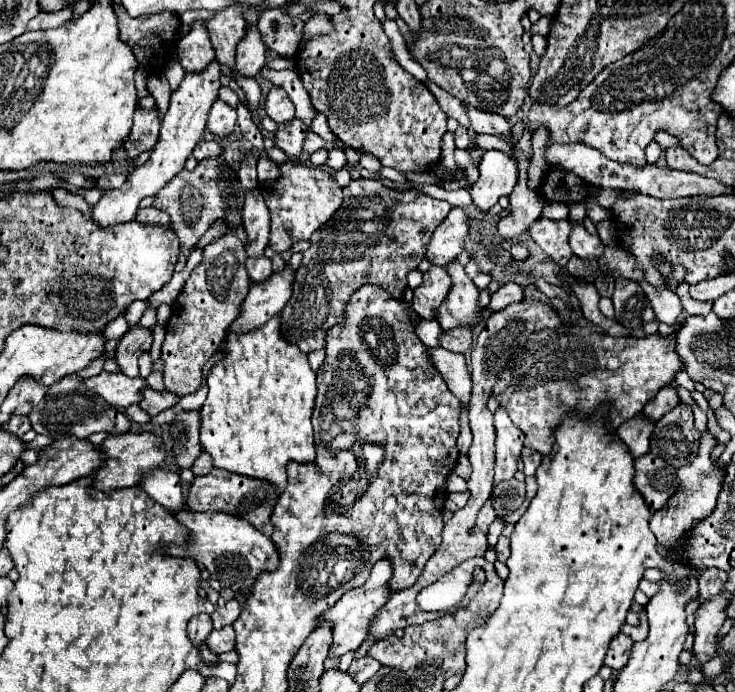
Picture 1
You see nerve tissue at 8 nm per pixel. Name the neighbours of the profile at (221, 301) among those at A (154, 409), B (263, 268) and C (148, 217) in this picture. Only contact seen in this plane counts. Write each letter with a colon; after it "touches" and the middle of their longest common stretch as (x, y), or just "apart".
A: touches (173, 393)
B: touches (247, 271)
C: apart

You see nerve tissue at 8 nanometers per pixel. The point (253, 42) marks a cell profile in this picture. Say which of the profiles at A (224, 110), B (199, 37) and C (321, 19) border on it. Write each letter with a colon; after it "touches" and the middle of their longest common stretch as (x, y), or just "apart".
A: apart
B: apart
C: apart

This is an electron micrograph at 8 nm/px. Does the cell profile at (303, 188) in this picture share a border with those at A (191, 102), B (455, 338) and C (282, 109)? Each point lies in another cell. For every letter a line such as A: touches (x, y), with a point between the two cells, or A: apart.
A: apart
B: apart
C: apart

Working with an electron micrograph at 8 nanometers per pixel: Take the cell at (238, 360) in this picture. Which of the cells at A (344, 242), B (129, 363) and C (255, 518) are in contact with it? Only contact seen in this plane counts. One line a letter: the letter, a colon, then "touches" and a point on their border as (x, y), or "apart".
A: touches (286, 339)
B: apart
C: touches (249, 477)

